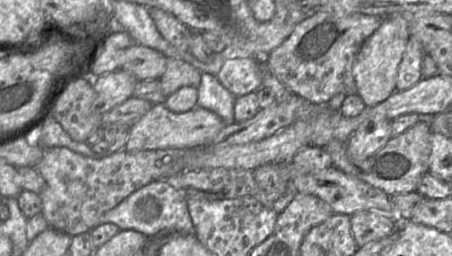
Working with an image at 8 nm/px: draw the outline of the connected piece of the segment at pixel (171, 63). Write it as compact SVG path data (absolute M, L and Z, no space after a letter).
M167 58L166 69L159 78L166 96L184 86L198 89L201 82L201 72L189 63L179 58Z

